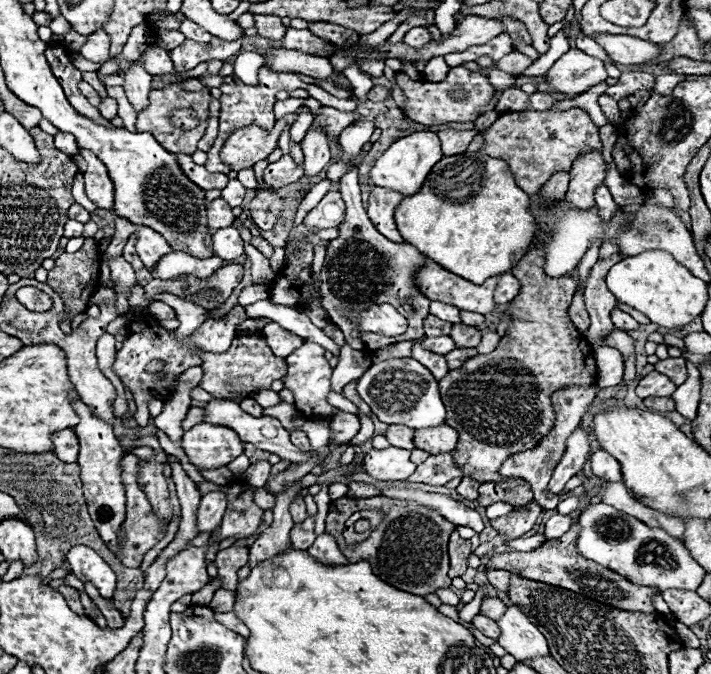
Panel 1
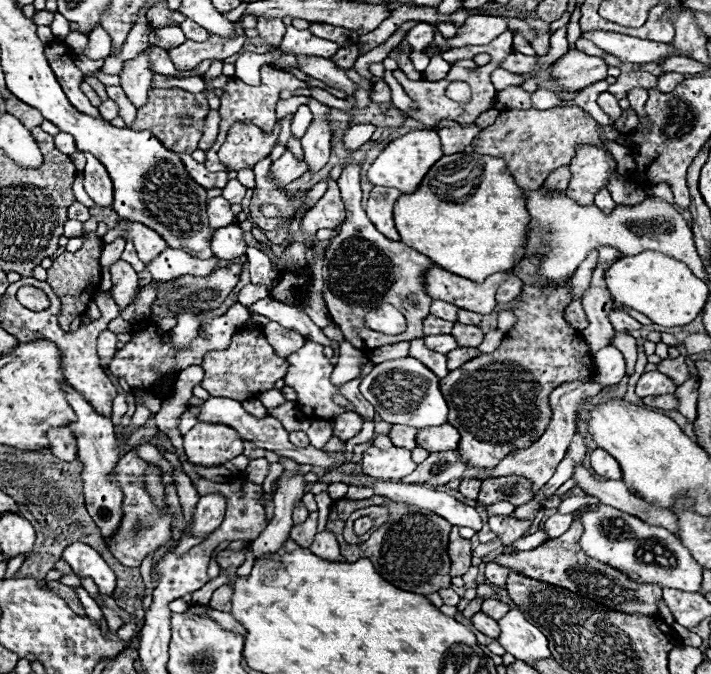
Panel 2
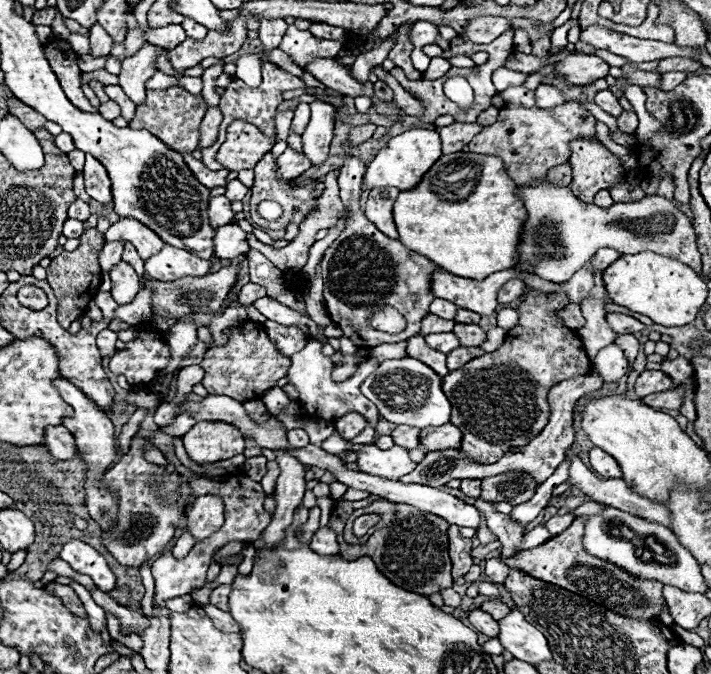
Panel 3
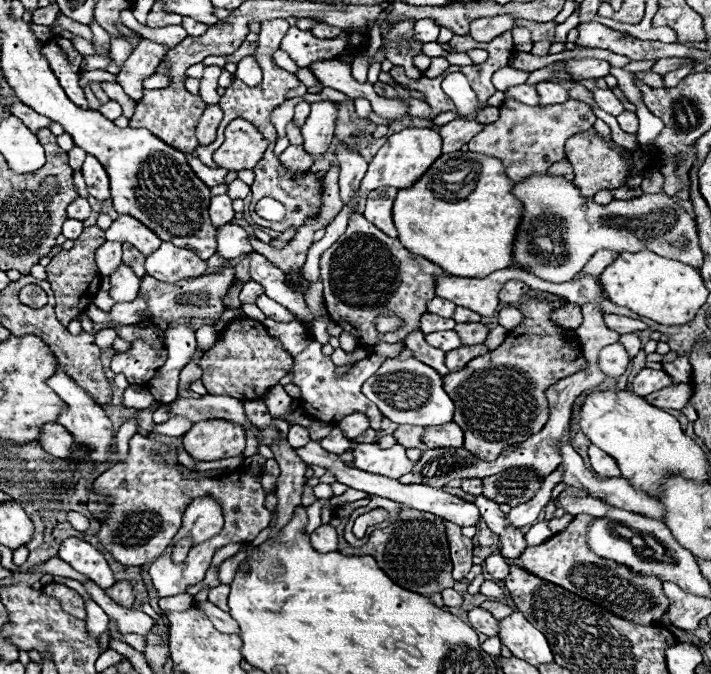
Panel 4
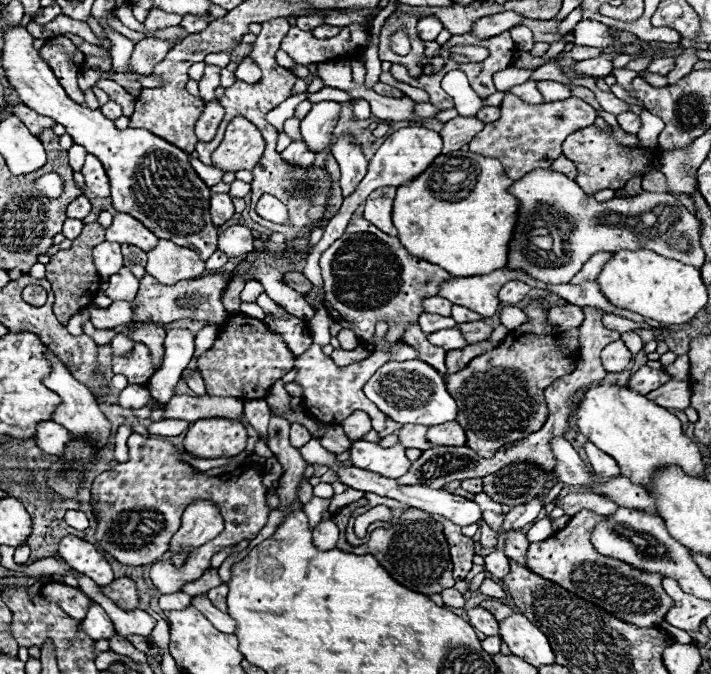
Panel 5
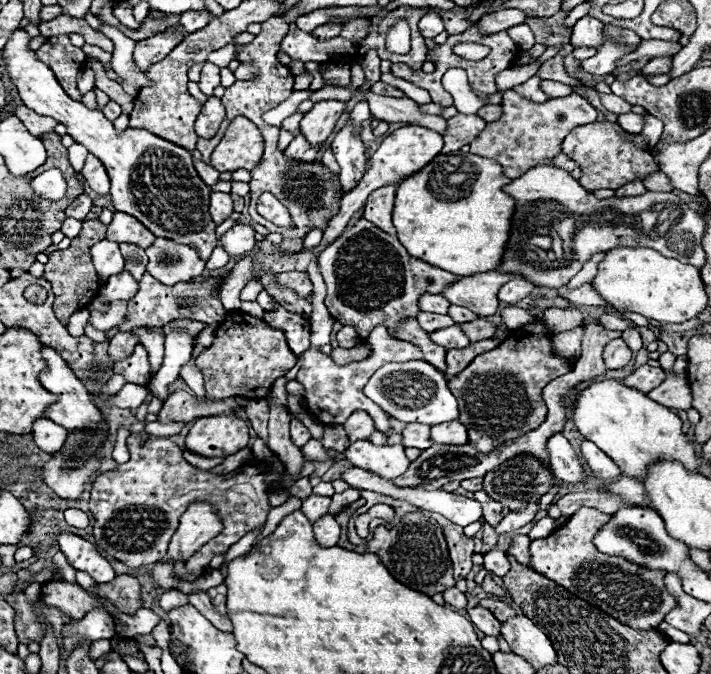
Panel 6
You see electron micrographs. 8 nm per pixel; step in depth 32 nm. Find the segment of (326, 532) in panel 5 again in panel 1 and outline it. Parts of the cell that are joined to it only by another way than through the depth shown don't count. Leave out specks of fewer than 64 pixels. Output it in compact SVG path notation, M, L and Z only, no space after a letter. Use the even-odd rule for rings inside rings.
M320 534L316 536L314 544L308 548L310 556L314 556L314 560L318 560L320 564L330 564L330 566L338 566L338 564L350 564L346 560L346 556L340 552L334 536L330 534Z

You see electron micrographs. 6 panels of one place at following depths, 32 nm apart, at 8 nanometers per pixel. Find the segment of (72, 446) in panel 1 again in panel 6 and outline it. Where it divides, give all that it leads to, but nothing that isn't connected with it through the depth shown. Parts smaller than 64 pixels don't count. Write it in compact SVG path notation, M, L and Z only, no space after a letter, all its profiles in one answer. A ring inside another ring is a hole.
M40 418L34 422L34 442L46 454L58 452L58 448L62 448L62 444L66 442L66 436L68 436L68 430L54 424L52 420Z

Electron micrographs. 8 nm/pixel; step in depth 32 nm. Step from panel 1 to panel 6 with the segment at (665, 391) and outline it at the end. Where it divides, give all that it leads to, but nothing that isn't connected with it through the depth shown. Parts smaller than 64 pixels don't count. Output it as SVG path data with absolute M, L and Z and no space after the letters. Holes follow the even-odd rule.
M648 364L640 366L636 372L632 372L624 384L630 384L632 388L638 388L642 394L648 394L650 390L654 390L658 384L662 384L662 380L666 380L666 372L662 368L652 368Z

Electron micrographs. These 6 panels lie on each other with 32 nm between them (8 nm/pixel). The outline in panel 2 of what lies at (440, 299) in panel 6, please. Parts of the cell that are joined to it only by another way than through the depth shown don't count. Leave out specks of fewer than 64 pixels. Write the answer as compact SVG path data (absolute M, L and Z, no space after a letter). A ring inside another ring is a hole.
M434 300L430 306L430 314L440 316L442 320L450 320L450 322L458 322L458 308L454 304L442 302L442 300Z

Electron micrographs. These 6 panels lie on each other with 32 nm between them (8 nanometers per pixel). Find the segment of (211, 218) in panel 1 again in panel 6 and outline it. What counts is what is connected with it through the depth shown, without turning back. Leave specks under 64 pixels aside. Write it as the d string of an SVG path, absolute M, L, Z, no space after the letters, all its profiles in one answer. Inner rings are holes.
M212 192L212 200L210 200L210 214L212 220L216 224L222 224L224 220L230 218L230 214L234 212L232 208L232 198L226 192Z

